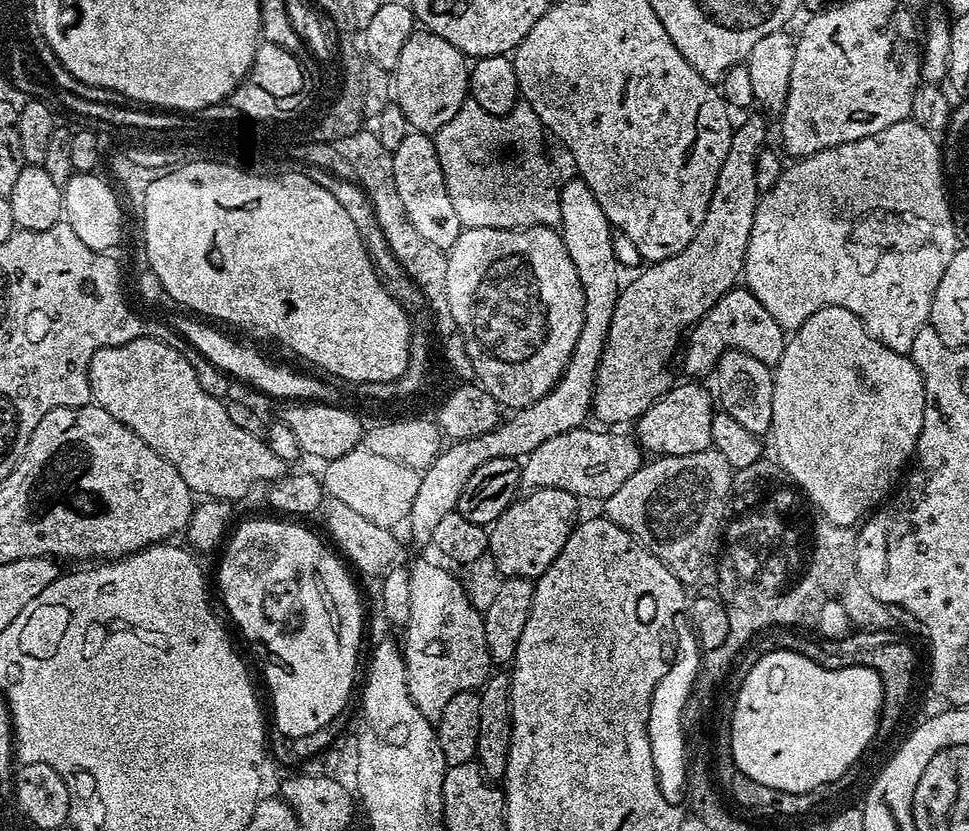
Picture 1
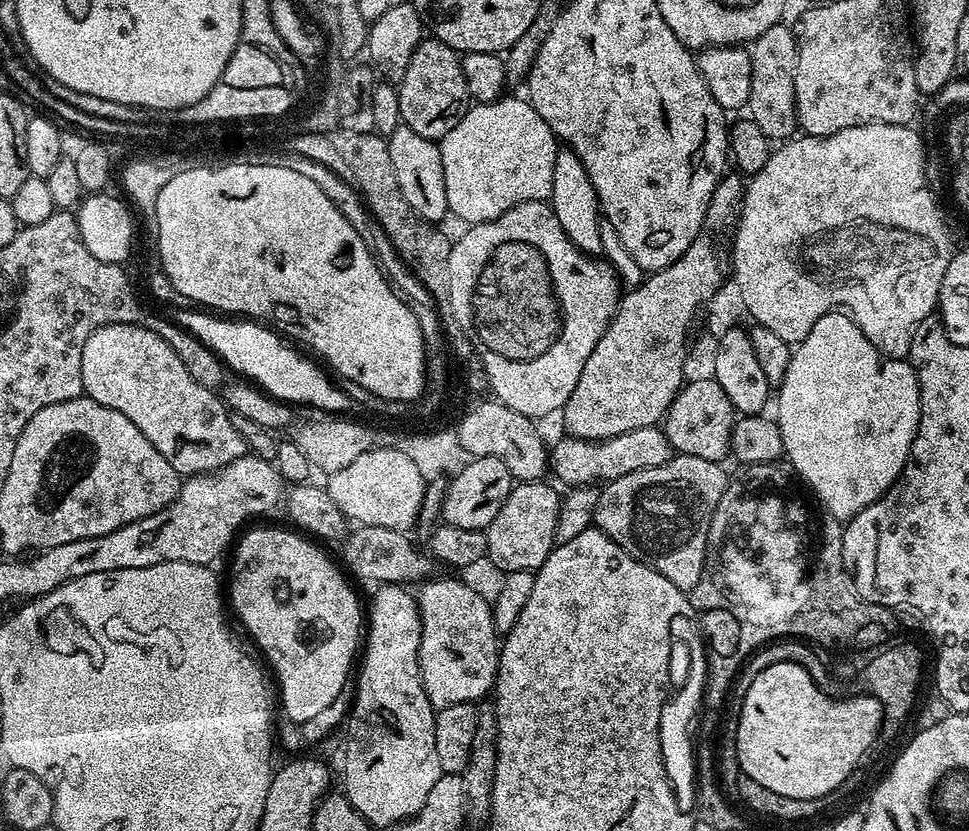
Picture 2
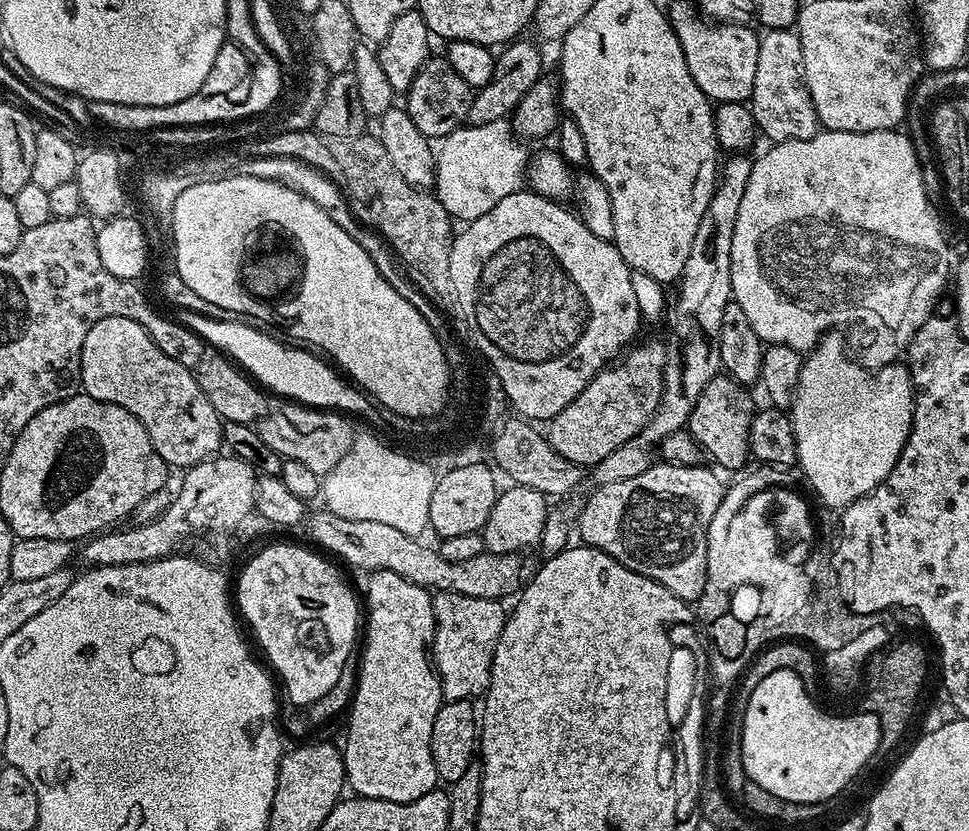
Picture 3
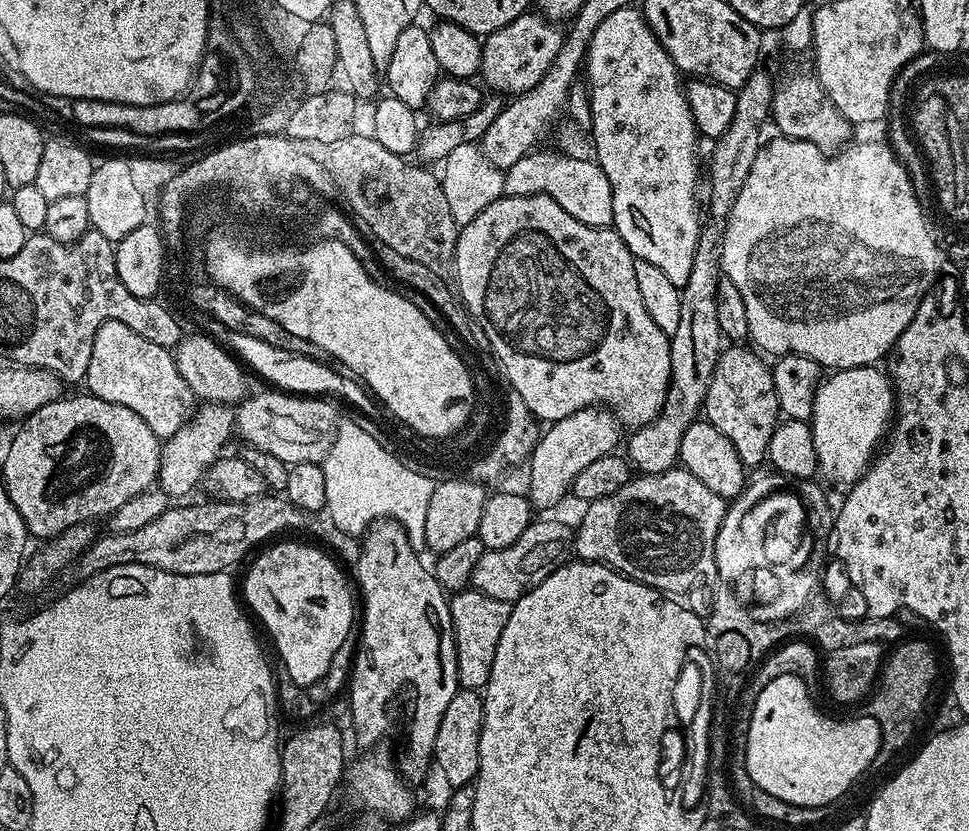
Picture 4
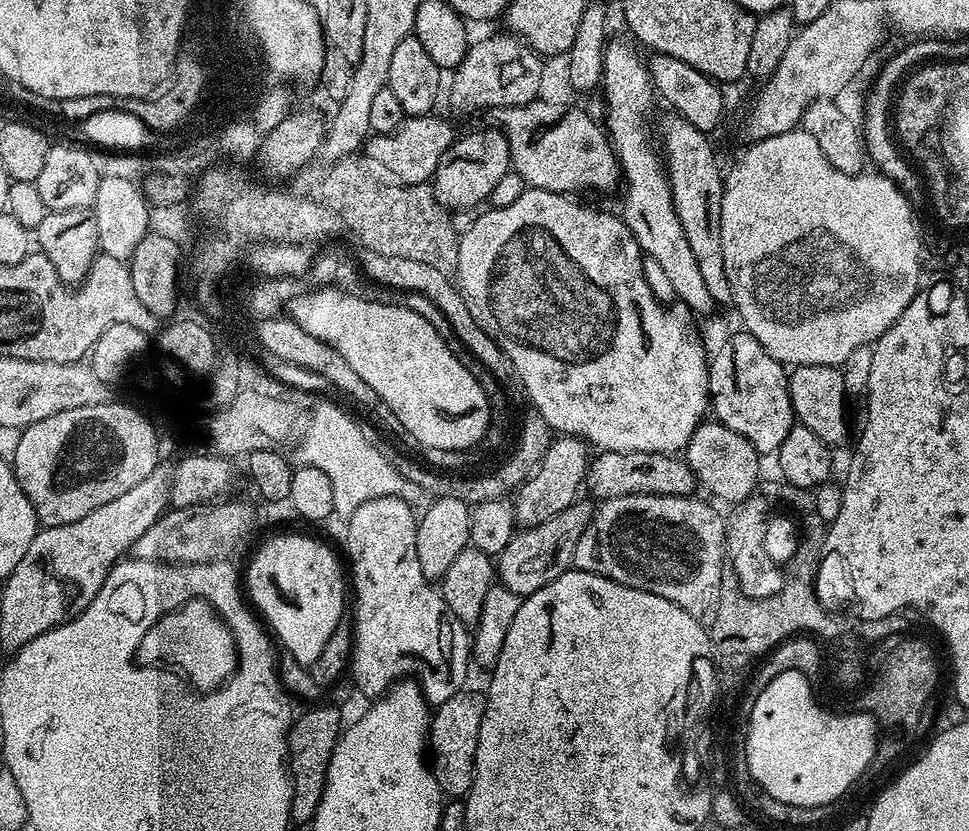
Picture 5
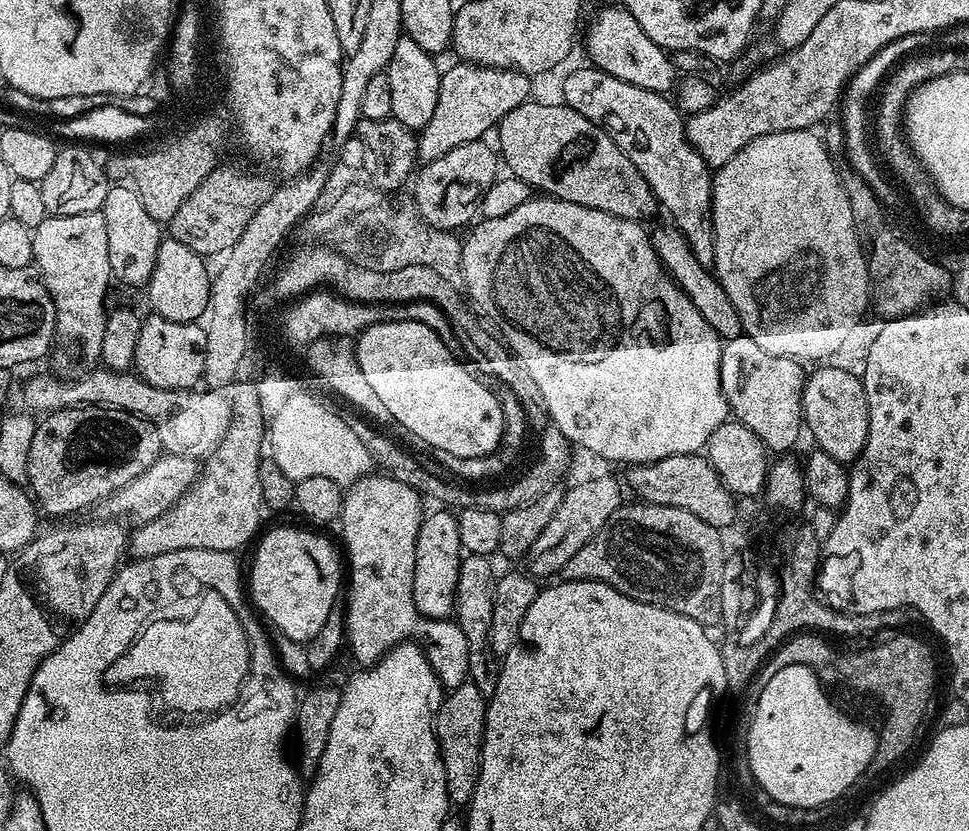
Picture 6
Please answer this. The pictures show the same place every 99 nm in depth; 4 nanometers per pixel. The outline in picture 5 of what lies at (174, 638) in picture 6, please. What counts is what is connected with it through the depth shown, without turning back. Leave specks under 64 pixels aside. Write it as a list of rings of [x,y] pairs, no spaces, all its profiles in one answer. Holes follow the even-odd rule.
[[[203,598],[187,599],[180,607],[161,616],[147,630],[136,649],[135,657],[144,666],[165,664],[179,670],[189,685],[200,690],[219,688],[236,671],[238,663],[236,643],[231,630]]]

